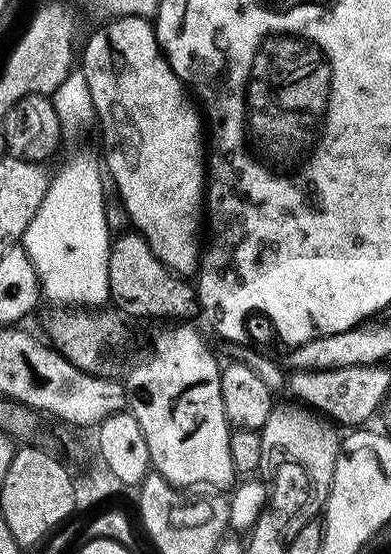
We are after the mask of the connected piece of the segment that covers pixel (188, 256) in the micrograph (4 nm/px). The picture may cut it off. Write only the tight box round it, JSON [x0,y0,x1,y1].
[80,16,208,277]

